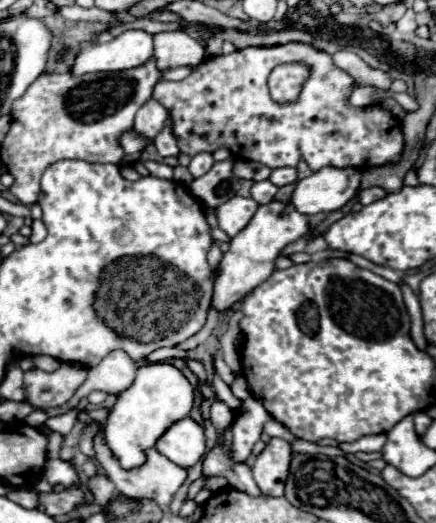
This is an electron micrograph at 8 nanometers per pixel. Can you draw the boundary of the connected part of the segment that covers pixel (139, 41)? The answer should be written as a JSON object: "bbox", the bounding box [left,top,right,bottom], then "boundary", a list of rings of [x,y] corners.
{"bbox":[74,31,154,75],"boundary":[[[124,31],[110,43],[84,45],[76,57],[74,75],[96,71],[126,71],[144,65],[154,55],[154,37],[146,31]]]}

